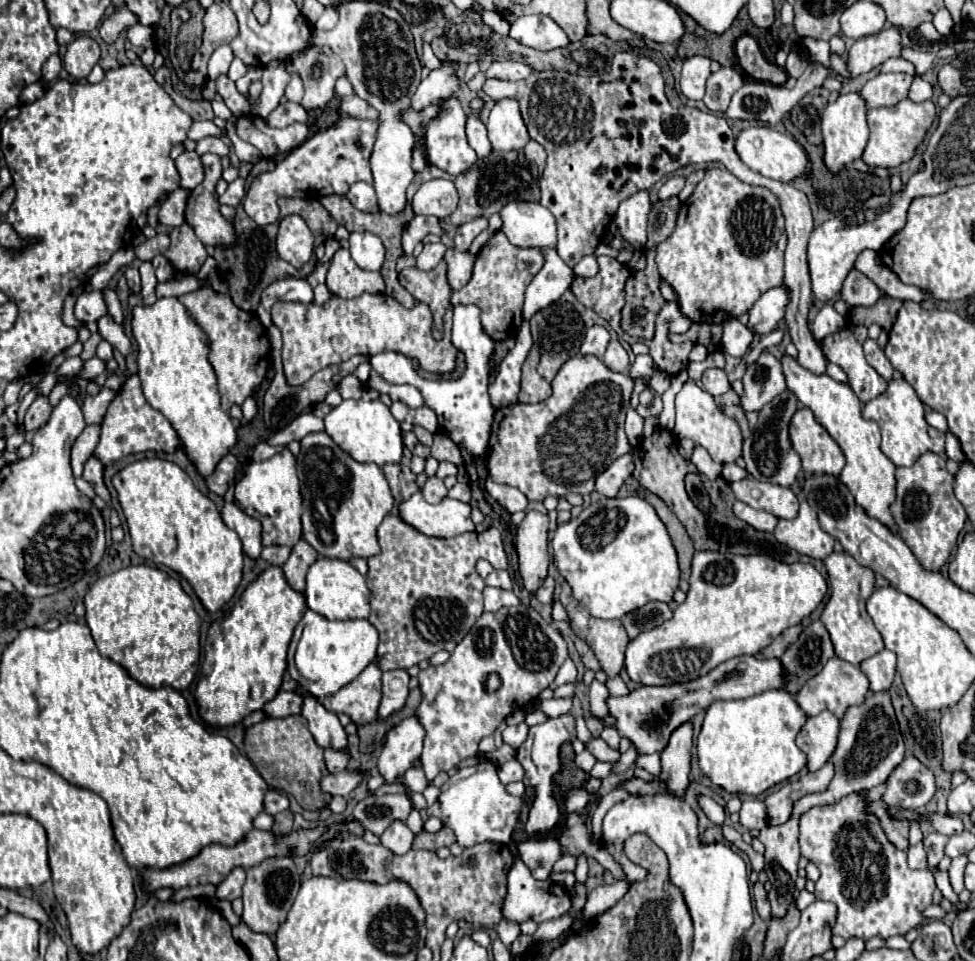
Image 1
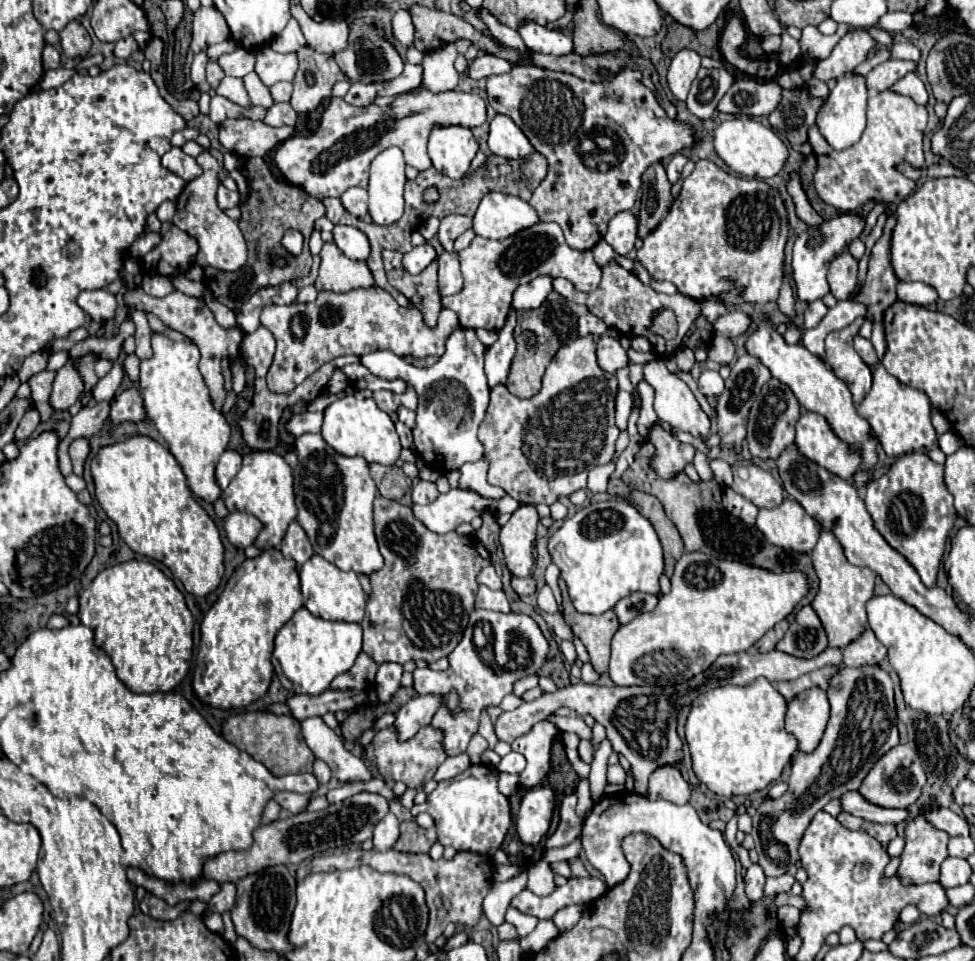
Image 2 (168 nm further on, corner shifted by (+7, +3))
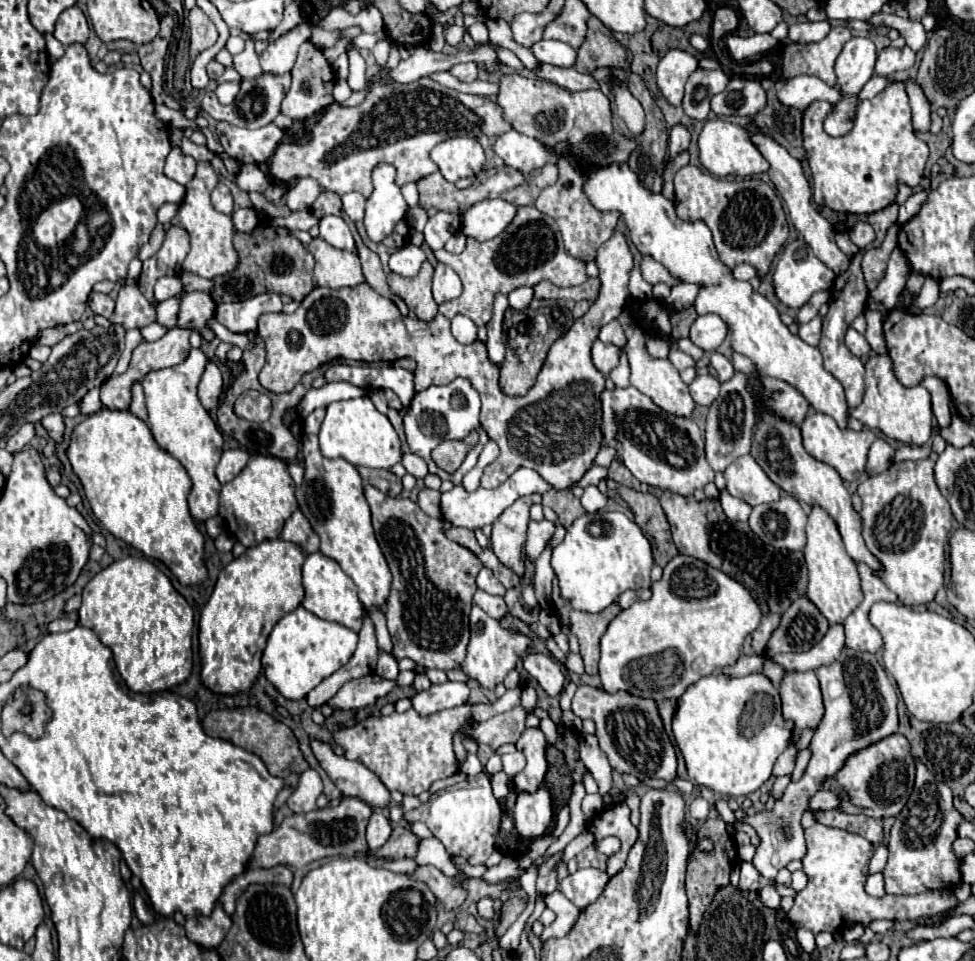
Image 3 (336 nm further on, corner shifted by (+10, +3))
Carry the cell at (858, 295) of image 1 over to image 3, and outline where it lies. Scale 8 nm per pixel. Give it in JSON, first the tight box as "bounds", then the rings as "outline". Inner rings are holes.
{"bounds":[751,132,851,276],"outline":[[[753,132],[753,138],[751,138],[751,140],[757,144],[759,152],[761,152],[761,154],[767,158],[767,162],[771,164],[771,168],[769,168],[767,174],[769,174],[773,186],[777,188],[777,192],[781,194],[781,198],[785,200],[787,210],[789,210],[789,214],[791,214],[793,226],[799,230],[799,234],[805,238],[805,242],[813,248],[815,256],[817,256],[821,262],[825,262],[827,268],[831,268],[837,276],[839,276],[841,272],[847,272],[851,258],[839,250],[839,246],[835,244],[835,230],[833,230],[833,226],[831,226],[831,224],[815,210],[815,206],[811,204],[811,188],[809,188],[807,178],[803,176],[801,162],[799,162],[797,158],[793,158],[785,148],[781,148],[775,140],[771,140],[771,138],[767,138],[767,136],[759,134],[759,132]]]}

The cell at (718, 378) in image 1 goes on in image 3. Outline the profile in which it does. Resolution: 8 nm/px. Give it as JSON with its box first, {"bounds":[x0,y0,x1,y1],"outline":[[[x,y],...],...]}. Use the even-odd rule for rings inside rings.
{"bounds":[689,374,721,406],"outline":[[[705,374],[705,376],[697,376],[697,378],[691,382],[689,390],[691,390],[691,396],[693,396],[693,400],[695,400],[697,404],[709,406],[709,404],[717,398],[719,386],[721,386],[721,384],[719,384],[717,378],[713,378],[711,374]]]}

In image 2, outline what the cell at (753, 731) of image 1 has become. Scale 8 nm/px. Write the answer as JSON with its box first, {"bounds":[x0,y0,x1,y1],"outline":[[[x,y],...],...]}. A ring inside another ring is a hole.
{"bounds":[686,678,798,796],"outline":[[[756,678],[748,686],[720,686],[704,692],[698,696],[686,720],[686,742],[692,754],[692,768],[696,778],[708,786],[718,796],[732,796],[732,794],[752,794],[764,790],[770,782],[778,780],[784,766],[790,764],[792,752],[798,748],[798,740],[786,732],[784,728],[784,714],[786,714],[786,700],[780,692],[766,680]]]}

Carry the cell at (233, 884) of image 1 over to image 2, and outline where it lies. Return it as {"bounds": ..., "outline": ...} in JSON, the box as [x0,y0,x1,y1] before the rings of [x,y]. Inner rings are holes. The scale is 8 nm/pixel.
{"bounds":[204,882,236,914],"outline":[[[224,882],[222,884],[222,892],[216,894],[216,896],[212,896],[212,900],[208,902],[208,908],[206,908],[204,914],[214,914],[214,912],[224,914],[224,912],[232,910],[234,898],[236,898],[236,886],[230,884],[230,882]]]}

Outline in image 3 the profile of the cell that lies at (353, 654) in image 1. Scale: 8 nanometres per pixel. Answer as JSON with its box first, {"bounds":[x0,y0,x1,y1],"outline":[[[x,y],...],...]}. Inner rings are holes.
{"bounds":[263,606,357,700],"outline":[[[303,606],[283,616],[263,650],[263,672],[267,680],[291,700],[305,698],[323,678],[337,672],[349,662],[357,648],[357,632],[329,620],[321,620]]]}

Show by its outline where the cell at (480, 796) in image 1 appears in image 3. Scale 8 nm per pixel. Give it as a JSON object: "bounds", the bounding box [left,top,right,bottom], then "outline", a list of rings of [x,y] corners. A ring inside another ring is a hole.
{"bounds":[405,774,503,864],"outline":[[[484,774],[467,777],[463,782],[454,785],[453,789],[432,794],[425,804],[405,812],[407,822],[425,822],[433,836],[441,840],[441,844],[451,856],[463,856],[469,864],[487,862],[487,858],[495,850],[501,816],[503,810],[491,792],[489,778]]]}

